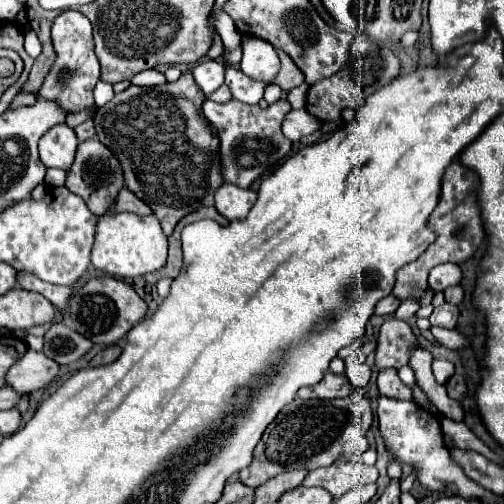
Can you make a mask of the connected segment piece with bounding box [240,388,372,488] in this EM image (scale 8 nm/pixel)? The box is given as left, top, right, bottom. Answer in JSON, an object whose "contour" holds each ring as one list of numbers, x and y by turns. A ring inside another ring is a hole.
{"contour":[[354,390,352,396,348,398,338,398,338,400,300,400,296,398,292,404,288,404,288,408,282,408,282,412,272,420,272,424,266,428,260,444,254,450,254,460,248,468,240,470,240,482,244,482,250,488,258,488,262,486,266,480,282,474,282,472,290,472,290,470,314,470,320,466,330,466,336,460,340,460,344,456,344,446,350,440,350,434,360,428,362,424,362,416,370,412,372,414,372,402,366,396,366,390]]}

